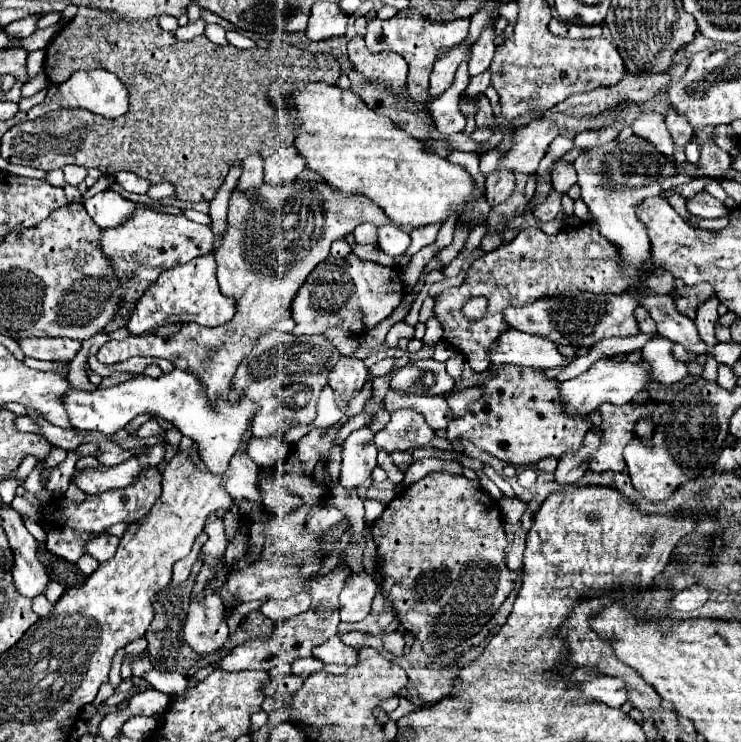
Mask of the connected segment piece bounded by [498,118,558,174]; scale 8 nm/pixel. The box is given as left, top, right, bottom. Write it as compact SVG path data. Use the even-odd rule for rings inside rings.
M540 118L514 132L512 144L498 162L500 168L508 168L516 174L536 174L538 162L546 154L550 142L558 136L554 120Z

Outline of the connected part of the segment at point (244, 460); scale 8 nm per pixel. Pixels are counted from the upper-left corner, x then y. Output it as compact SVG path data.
M236 454L224 478L224 490L228 490L234 500L254 500L262 504L258 482L260 466L248 454Z

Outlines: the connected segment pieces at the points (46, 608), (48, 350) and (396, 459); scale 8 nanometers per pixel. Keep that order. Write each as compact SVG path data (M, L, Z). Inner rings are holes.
M36 596L36 598L32 600L32 610L34 610L38 616L46 616L46 614L50 614L52 608L54 608L54 604L52 604L46 596Z
M28 338L18 340L18 346L24 352L24 356L38 360L72 360L80 350L78 340L64 338Z
M392 452L390 456L392 456L392 462L394 462L402 472L406 472L406 470L410 468L410 464L414 462L410 452Z

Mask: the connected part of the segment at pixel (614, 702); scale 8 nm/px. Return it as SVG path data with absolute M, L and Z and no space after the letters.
M600 676L600 678L592 678L590 682L582 682L580 690L594 698L600 700L612 708L620 708L626 700L628 700L628 692L626 692L626 684L620 678L608 678L608 676Z

